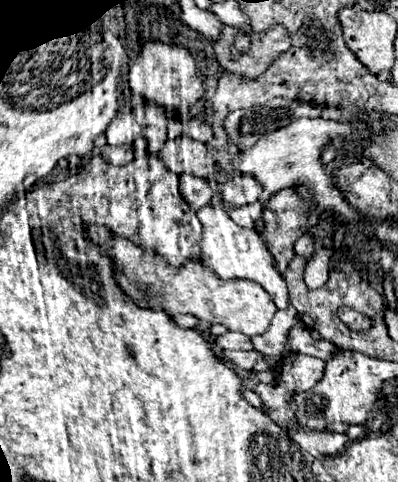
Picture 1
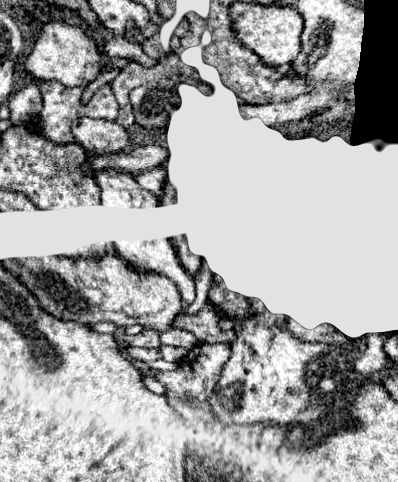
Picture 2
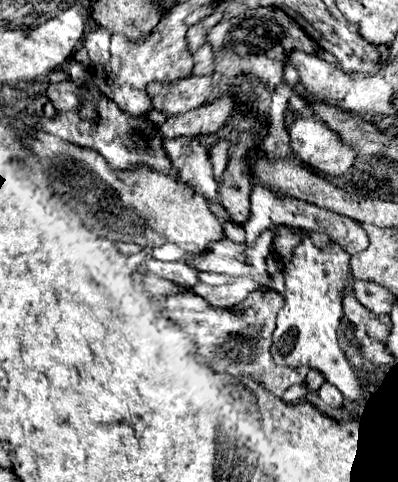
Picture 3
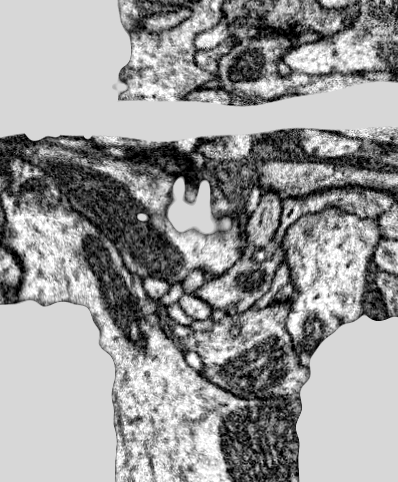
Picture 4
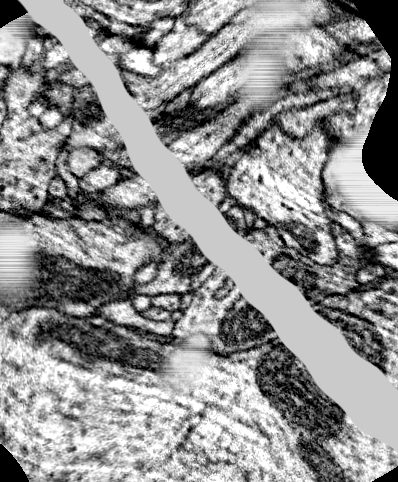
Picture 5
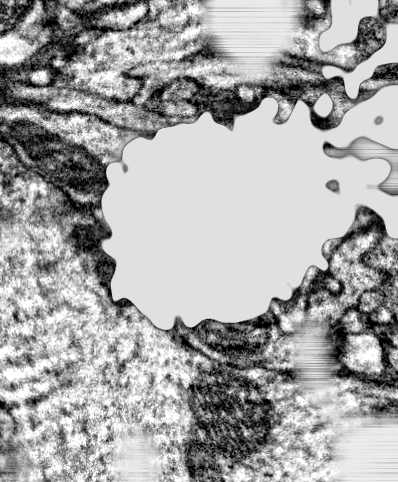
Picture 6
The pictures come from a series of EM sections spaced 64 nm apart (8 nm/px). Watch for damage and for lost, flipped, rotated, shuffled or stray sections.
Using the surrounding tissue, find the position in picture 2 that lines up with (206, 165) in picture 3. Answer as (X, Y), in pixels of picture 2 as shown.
(139, 195)

